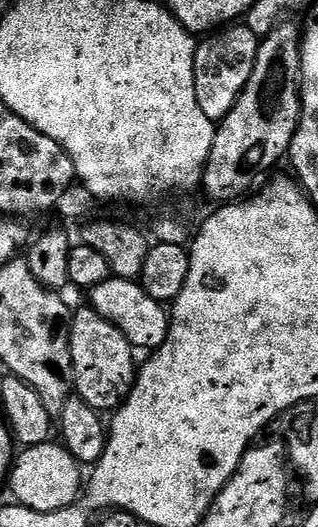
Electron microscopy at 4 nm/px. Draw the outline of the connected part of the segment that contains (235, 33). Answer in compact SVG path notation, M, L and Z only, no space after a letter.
M225 25L205 34L196 44L194 93L198 97L198 109L202 109L202 113L213 121L225 119L230 109L234 109L238 97L250 81L250 73L254 73L261 36L251 26L240 26Z

